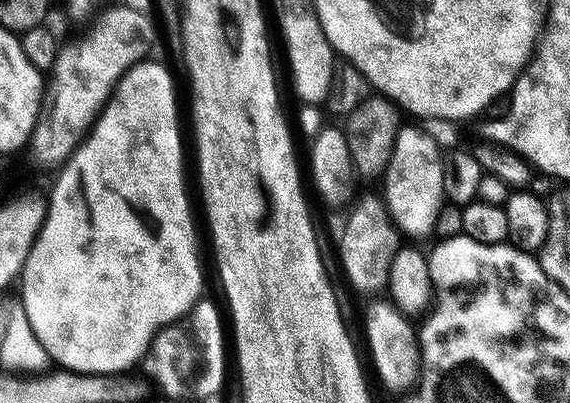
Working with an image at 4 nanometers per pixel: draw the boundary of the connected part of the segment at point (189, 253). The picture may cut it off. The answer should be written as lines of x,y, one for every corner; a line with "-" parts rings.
143,60
129,67
120,77
111,98
105,104
87,137
72,151
63,163
56,187
47,199
48,212
26,256
23,271
19,275
20,290
24,293
22,309
30,320
30,328
38,336
42,348
57,367
76,370
79,374
123,374
141,361
152,345
152,337
158,330
180,321
188,311
201,301
200,289
204,286
204,274
200,271
200,250
196,247
196,226
192,223
192,210
188,207
188,190
184,187
184,150
180,147
180,122
176,119
176,90
172,87
172,74
160,62

